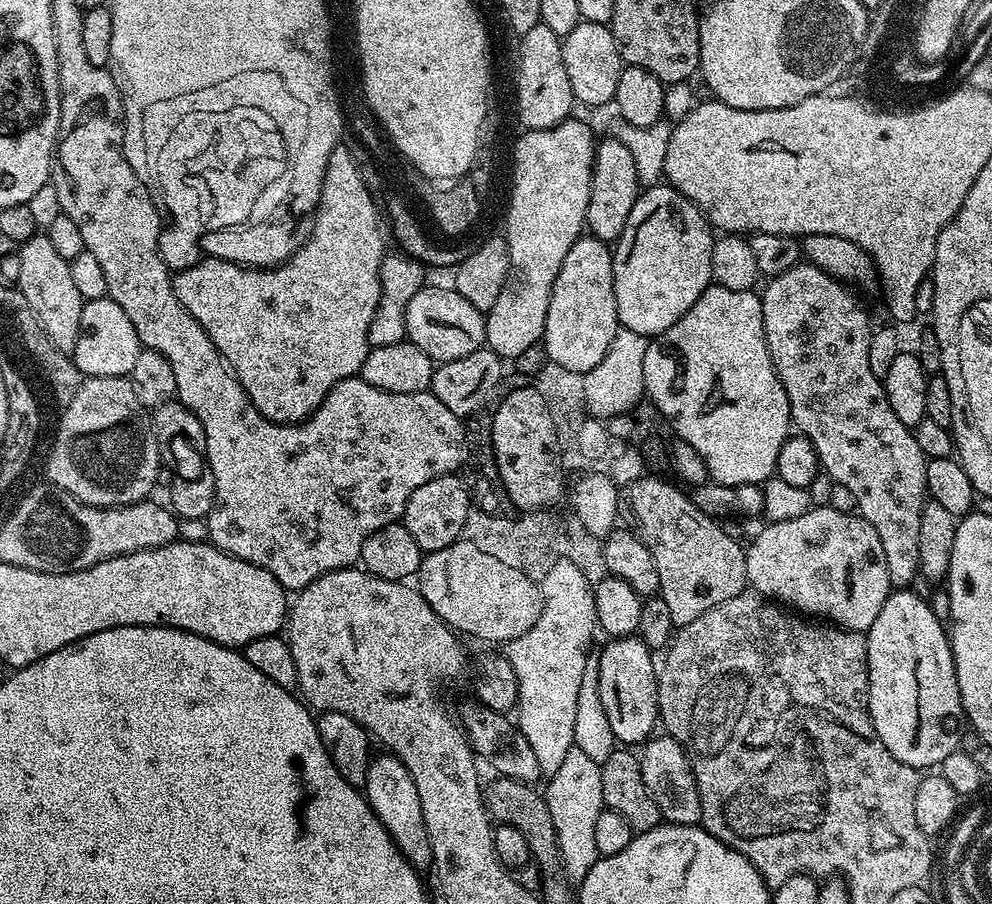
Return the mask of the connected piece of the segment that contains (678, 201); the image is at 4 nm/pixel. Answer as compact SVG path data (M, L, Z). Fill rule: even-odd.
M667 182L645 187L626 218L622 234L612 248L612 277L614 298L618 306L620 327L649 338L662 334L698 302L698 298L713 283L712 246L714 229L694 202L690 202L677 188Z

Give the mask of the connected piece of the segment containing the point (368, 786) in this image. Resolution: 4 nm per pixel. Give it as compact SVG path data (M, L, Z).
M391 754L373 755L368 762L368 773L362 785L362 791L368 798L368 804L374 815L386 826L390 838L398 846L404 857L417 870L427 869L432 863L430 838L426 834L426 822L422 818L422 802L418 802L418 786L410 778L410 770L398 757Z

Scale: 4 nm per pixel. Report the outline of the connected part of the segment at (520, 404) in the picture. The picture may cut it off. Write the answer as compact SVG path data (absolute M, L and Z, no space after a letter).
M532 386L516 388L501 398L496 412L490 416L496 424L496 461L503 468L504 480L507 480L512 497L524 508L548 504L566 488L566 484L559 481L551 421L540 397L541 394Z

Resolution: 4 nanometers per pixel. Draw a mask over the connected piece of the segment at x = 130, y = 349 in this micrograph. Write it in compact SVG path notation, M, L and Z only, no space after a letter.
M108 296L84 301L82 326L78 326L78 346L71 352L73 363L81 377L126 376L131 377L134 362L137 361L142 345L130 318L126 318L122 306Z

